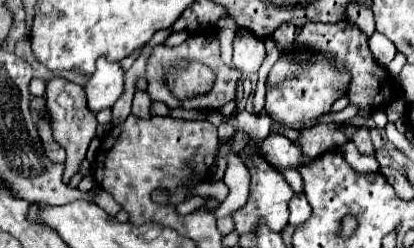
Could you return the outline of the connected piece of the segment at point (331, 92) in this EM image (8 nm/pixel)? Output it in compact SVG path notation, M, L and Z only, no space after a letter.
M302 49L296 51L294 57L300 63L312 63L308 65L304 71L298 71L292 79L280 83L278 87L270 87L266 93L266 111L274 121L280 121L292 129L302 129L302 127L310 127L312 121L322 115L328 113L332 103L342 97L342 91L346 89L346 83L350 81L350 75L342 69L332 67L326 59L316 57L312 51Z

